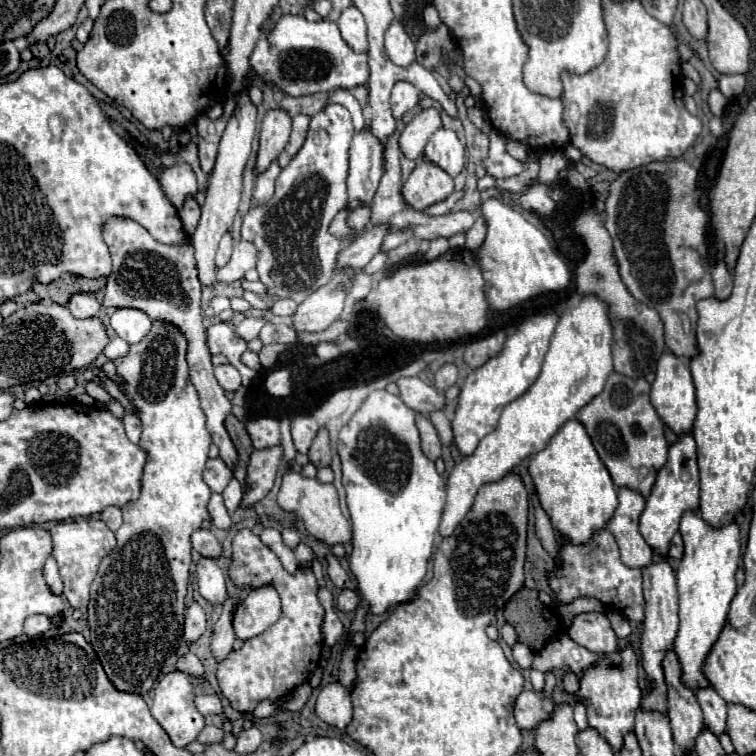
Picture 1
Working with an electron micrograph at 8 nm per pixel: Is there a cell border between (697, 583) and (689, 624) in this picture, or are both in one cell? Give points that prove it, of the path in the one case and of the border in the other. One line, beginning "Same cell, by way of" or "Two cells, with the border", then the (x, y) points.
Same cell, by way of (696, 604)

